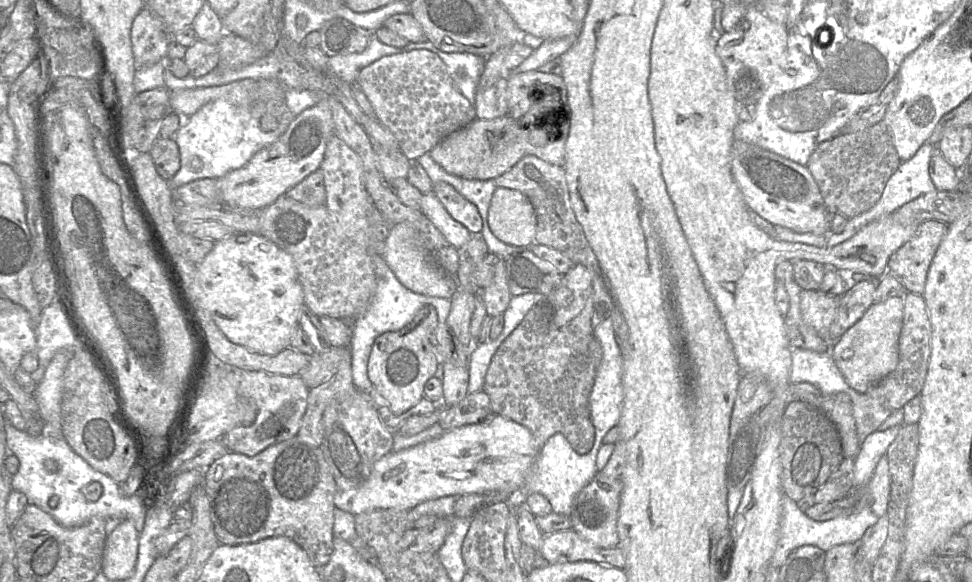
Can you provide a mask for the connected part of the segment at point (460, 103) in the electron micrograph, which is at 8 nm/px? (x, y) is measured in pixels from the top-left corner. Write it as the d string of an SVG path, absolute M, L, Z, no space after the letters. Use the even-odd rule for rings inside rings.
M412 50L384 56L363 68L356 83L371 103L375 117L392 132L400 150L410 161L417 161L445 137L476 118L474 107L455 86L445 64L435 53L428 50Z

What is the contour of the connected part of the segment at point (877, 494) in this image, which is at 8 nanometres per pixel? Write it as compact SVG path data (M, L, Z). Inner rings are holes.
M887 455L881 457L875 471L869 482L862 487L853 487L840 500L826 504L814 504L804 513L811 519L816 521L826 521L836 517L848 516L854 512L870 507L875 515L879 518L887 514L888 502L890 497L890 472Z

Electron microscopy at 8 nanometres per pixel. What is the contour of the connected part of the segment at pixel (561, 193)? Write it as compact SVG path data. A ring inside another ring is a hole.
M526 155L513 167L496 177L495 184L500 188L507 188L521 192L533 205L536 214L535 243L548 246L560 251L568 257L574 265L585 266L592 275L594 311L591 319L592 330L605 319L610 317L616 308L607 279L592 251L580 224L572 210L567 181L563 167L550 164L534 155Z

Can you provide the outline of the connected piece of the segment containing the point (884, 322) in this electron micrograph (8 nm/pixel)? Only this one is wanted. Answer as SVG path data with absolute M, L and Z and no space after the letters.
M890 298L873 303L864 315L831 347L831 356L848 385L861 394L891 373L899 362L899 337L903 325L904 300Z

